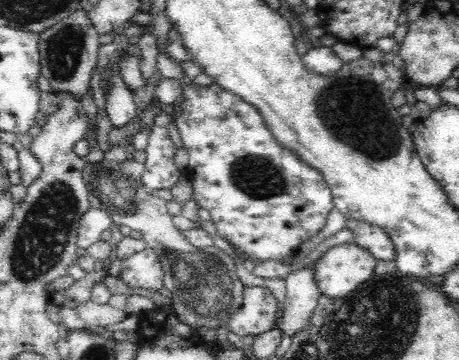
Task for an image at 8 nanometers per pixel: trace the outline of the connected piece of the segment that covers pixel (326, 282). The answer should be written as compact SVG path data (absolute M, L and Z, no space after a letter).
M343 243L328 249L313 266L321 294L340 302L364 281L375 276L376 259L363 248Z

